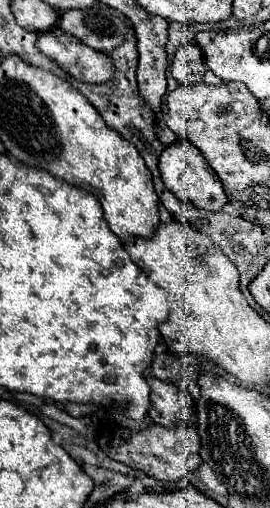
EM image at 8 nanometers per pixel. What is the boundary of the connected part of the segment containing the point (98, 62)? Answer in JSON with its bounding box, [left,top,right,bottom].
[39,27,115,83]

